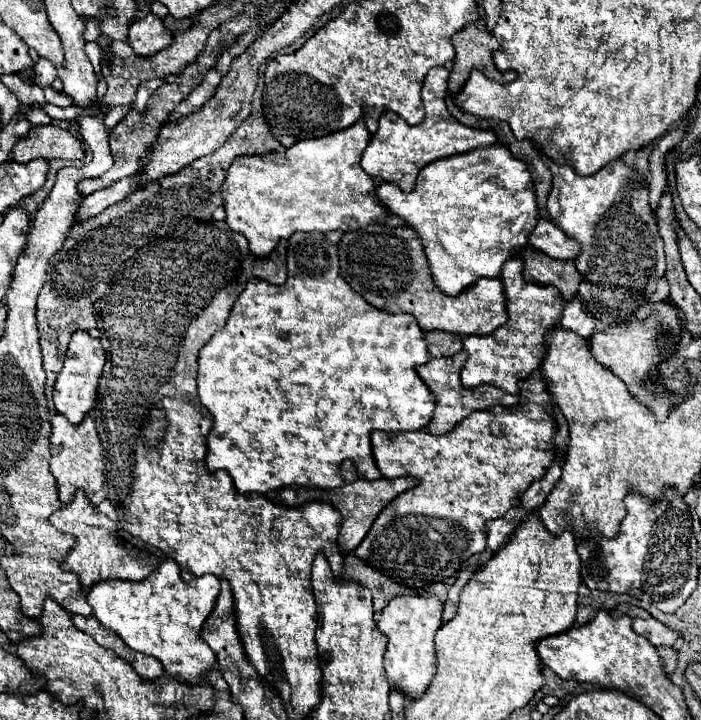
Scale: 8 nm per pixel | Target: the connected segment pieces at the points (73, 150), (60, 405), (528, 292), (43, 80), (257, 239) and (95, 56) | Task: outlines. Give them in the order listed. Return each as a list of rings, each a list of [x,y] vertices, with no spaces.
[[[55,124],[33,126],[27,136],[19,138],[11,150],[15,162],[29,162],[35,158],[63,158],[63,160],[83,160],[85,148],[79,138],[69,134]]]
[[[77,330],[69,342],[65,366],[59,372],[55,388],[53,388],[53,404],[55,404],[57,412],[63,414],[73,424],[79,424],[83,420],[83,416],[89,412],[89,408],[93,406],[93,402],[97,398],[99,376],[101,376],[105,362],[107,362],[107,354],[105,354],[101,342],[97,338],[91,338],[87,332]]]
[[[509,258],[503,266],[501,284],[505,290],[507,302],[507,322],[499,326],[489,336],[467,336],[463,338],[463,350],[467,352],[467,362],[461,370],[461,382],[465,388],[475,388],[481,384],[493,384],[509,394],[517,394],[517,382],[533,374],[543,356],[545,344],[543,336],[557,326],[561,312],[563,312],[563,298],[561,292],[553,286],[541,286],[527,282],[521,274],[521,260]]]
[[[39,58],[39,62],[35,64],[35,76],[33,76],[33,80],[35,80],[35,84],[37,86],[41,86],[41,88],[45,88],[45,86],[51,86],[51,82],[57,78],[57,70],[49,60],[43,60],[43,58]]]
[[[359,120],[351,128],[333,132],[323,138],[301,140],[287,150],[265,152],[261,156],[237,156],[233,160],[227,178],[219,192],[225,208],[225,222],[229,228],[241,232],[249,240],[251,254],[269,256],[281,238],[289,238],[293,232],[329,232],[329,230],[357,230],[371,222],[383,222],[389,212],[375,200],[375,180],[361,168],[361,152],[369,142],[369,130]]]
[[[86,42],[85,52],[91,63],[93,63],[94,70],[98,77],[102,77],[100,64],[102,52],[100,46],[96,42]]]

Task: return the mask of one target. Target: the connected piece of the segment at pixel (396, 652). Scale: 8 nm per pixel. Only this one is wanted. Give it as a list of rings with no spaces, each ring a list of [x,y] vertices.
[[[397,596],[383,608],[377,628],[387,636],[385,672],[391,688],[403,692],[407,698],[421,698],[431,684],[435,672],[435,632],[441,628],[443,606],[435,596]]]

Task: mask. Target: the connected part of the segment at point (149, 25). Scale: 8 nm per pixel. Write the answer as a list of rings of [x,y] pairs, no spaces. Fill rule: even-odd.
[[[147,14],[145,18],[135,20],[129,26],[129,36],[127,42],[139,56],[151,56],[157,54],[161,48],[167,48],[171,44],[173,36],[163,28],[161,18]]]

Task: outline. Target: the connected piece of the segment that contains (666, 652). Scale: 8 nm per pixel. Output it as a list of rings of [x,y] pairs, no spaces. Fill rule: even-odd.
[[[661,646],[661,648],[657,648],[657,654],[659,654],[661,660],[663,660],[663,670],[665,670],[665,674],[671,676],[673,670],[675,670],[675,666],[677,666],[677,652],[675,652],[673,648]]]

